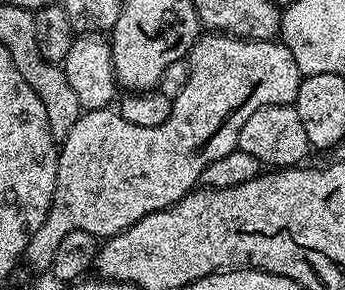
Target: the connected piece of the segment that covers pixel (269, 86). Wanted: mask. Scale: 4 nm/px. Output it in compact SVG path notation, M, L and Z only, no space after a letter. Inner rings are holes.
M206 32L190 49L188 61L188 80L172 100L174 107L168 120L156 128L128 124L128 120L110 108L87 110L78 115L76 124L72 124L72 132L60 142L56 188L50 211L26 246L24 262L32 269L49 271L52 256L56 256L56 248L68 232L83 230L105 240L132 228L136 220L144 220L144 216L176 204L201 183L204 168L208 168L212 160L220 160L220 156L228 156L228 152L238 149L238 133L252 112L269 106L293 104L303 80L292 52L278 40L256 42Z

